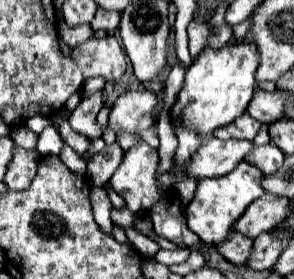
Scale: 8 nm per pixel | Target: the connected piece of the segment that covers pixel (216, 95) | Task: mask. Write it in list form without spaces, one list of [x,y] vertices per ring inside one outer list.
[[[241,40],[241,42],[227,42],[223,48],[203,48],[203,52],[195,58],[195,62],[185,72],[183,90],[177,96],[177,102],[171,110],[173,122],[175,122],[175,116],[183,116],[183,120],[187,120],[187,124],[191,124],[191,128],[195,126],[195,128],[199,128],[199,132],[211,134],[215,128],[239,118],[241,114],[247,112],[247,106],[255,94],[257,68],[259,68],[259,52],[257,52],[255,42]]]

